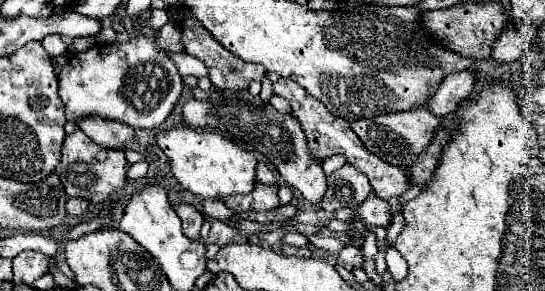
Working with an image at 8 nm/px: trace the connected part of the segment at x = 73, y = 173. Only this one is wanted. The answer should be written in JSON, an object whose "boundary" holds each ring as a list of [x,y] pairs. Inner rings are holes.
{"boundary":[[[81,129],[67,135],[63,141],[63,157],[55,169],[55,175],[61,179],[65,193],[71,197],[81,197],[91,203],[103,203],[113,191],[125,185],[125,173],[129,163],[121,149],[105,149],[93,143]]]}

